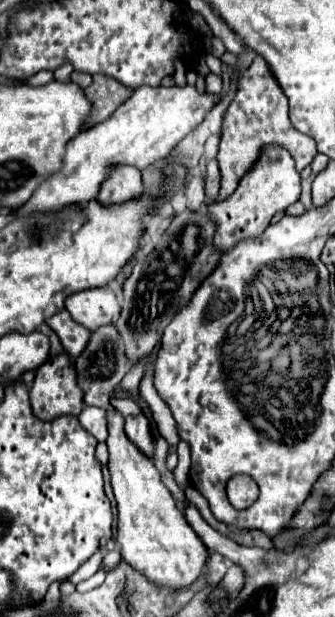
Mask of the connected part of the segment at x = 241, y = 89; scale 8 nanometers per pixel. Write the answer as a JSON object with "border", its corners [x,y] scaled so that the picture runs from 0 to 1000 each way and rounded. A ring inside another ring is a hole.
{"border":[[[764,91],[752,107],[716,120],[704,156],[663,194],[663,224],[651,243],[663,301],[657,301],[657,318],[645,324],[681,321],[704,308],[716,288],[758,269],[758,263],[770,263],[782,240],[806,233],[854,240],[878,256],[890,279],[901,279],[901,272],[913,272],[949,246],[943,230],[925,220],[878,211],[878,204],[866,201],[854,156],[842,152],[842,143],[830,139],[806,107],[776,91]]]}

